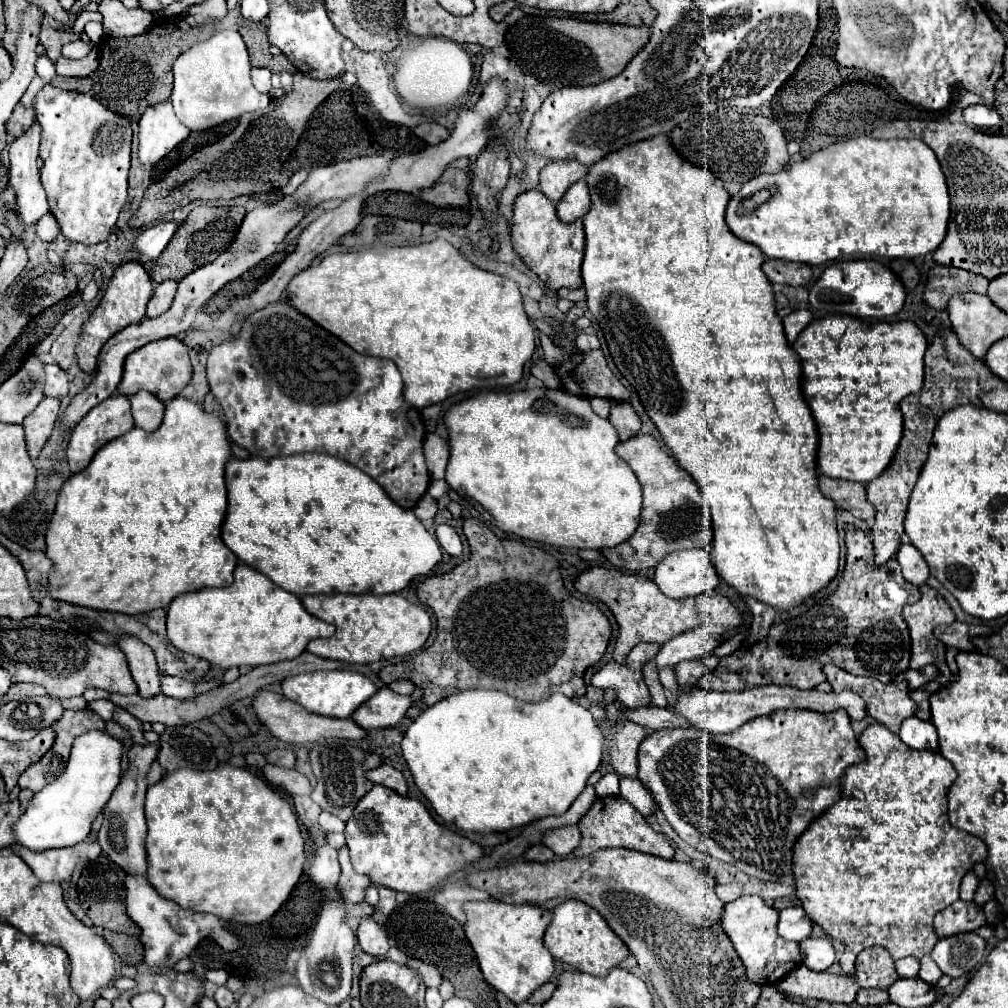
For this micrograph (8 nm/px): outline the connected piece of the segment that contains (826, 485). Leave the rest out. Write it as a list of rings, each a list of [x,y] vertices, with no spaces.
[[[819,476],[819,490],[823,496],[831,498],[839,508],[851,512],[861,520],[873,520],[875,508],[865,496],[865,484],[859,482],[843,482],[829,476]]]

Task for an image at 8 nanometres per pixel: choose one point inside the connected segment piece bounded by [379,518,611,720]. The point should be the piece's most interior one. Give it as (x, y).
(505, 622)

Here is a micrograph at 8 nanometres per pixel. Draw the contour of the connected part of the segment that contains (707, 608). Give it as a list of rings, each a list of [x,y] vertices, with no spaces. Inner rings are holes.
[[[601,566],[589,568],[587,572],[581,572],[575,580],[575,588],[587,596],[593,596],[609,606],[613,612],[621,636],[615,642],[613,650],[613,660],[619,664],[625,664],[625,658],[633,646],[639,642],[655,642],[655,644],[665,644],[673,636],[691,630],[699,624],[715,624],[721,630],[729,630],[741,624],[741,616],[737,608],[719,594],[699,594],[695,598],[683,598],[683,600],[673,600],[667,598],[653,580],[645,576],[629,576],[619,570],[607,570]]]

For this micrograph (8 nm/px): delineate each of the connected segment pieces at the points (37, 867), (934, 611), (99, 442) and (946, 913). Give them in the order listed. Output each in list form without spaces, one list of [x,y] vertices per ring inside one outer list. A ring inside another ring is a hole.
[[[81,842],[77,846],[69,848],[49,848],[41,852],[33,852],[23,846],[13,846],[13,850],[23,858],[23,862],[33,870],[33,874],[41,882],[63,882],[69,880],[75,864],[79,860],[95,860],[95,856],[101,854],[101,848],[97,842]]]
[[[923,584],[921,594],[919,602],[903,608],[903,620],[911,634],[911,668],[923,668],[923,664],[943,668],[945,644],[933,636],[933,628],[955,622],[955,614],[935,588]]]
[[[113,394],[107,400],[103,400],[101,404],[97,404],[95,408],[91,408],[87,412],[87,416],[73,428],[71,438],[69,438],[69,446],[67,446],[67,462],[71,472],[81,472],[83,468],[87,468],[87,464],[91,462],[93,454],[105,446],[109,440],[123,436],[125,432],[129,432],[133,428],[133,416],[131,416],[131,406],[129,400],[121,394]]]
[[[955,900],[955,904],[935,914],[937,936],[953,936],[955,932],[973,932],[979,926],[985,926],[985,914],[977,902]]]

